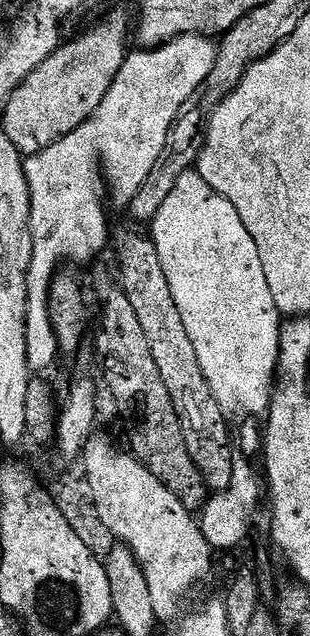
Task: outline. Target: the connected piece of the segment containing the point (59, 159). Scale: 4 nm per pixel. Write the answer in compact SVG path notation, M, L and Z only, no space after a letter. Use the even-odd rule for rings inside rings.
M175 36L173 40L167 40L165 44L158 44L154 48L144 48L136 52L129 51L124 58L122 70L118 70L118 78L114 78L114 82L110 86L110 90L106 90L106 98L102 98L102 106L98 106L98 110L94 110L94 114L86 122L82 122L82 126L78 126L78 130L74 130L70 134L66 134L58 142L54 142L46 150L36 152L33 156L24 160L24 174L28 183L28 194L32 203L32 261L28 270L28 313L26 314L26 346L28 347L28 367L33 373L43 373L43 368L48 368L55 362L58 357L58 349L56 346L56 335L52 329L50 322L50 314L48 313L48 292L52 288L52 278L57 275L60 260L73 260L76 264L84 264L87 260L92 260L104 247L110 244L110 228L108 232L108 212L104 209L104 196L100 193L100 164L104 167L104 180L108 183L108 188L112 191L112 200L116 204L128 206L134 196L138 194L139 188L150 175L150 170L154 167L162 148L166 143L167 135L170 133L171 124L175 121L184 105L193 99L191 97L195 92L199 93L204 85L208 83L208 75L210 70L214 68L216 61L217 45L213 43L207 36Z

